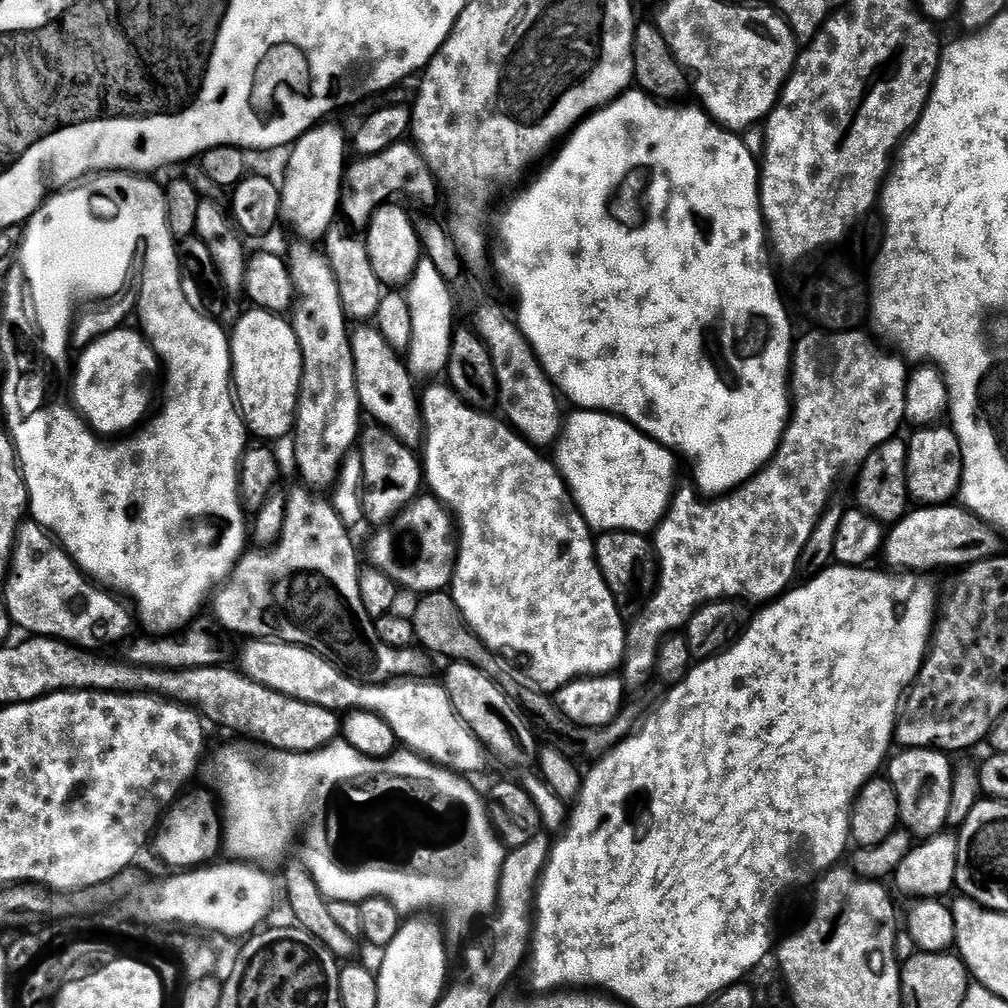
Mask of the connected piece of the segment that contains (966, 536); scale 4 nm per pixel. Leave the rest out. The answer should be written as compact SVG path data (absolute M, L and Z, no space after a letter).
M960 504L927 505L911 509L895 523L885 537L883 559L893 569L931 572L934 568L965 568L976 561L1003 555L1003 535Z

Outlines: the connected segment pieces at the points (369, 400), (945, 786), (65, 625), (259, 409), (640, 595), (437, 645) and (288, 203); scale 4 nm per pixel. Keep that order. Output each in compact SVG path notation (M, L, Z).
M360 326L351 333L352 353L354 354L354 374L360 395L360 407L377 420L381 429L397 436L406 447L413 450L421 447L425 439L422 404L418 399L417 381L401 353L395 352L382 338L380 329L375 326Z
M909 748L897 753L897 756L895 753L887 761L886 776L897 792L897 802L900 807L899 823L916 838L941 835L945 831L950 814L953 761L948 761L951 759L935 748Z
M35 522L25 523L20 529L6 587L8 589L2 593L2 599L8 607L11 623L25 627L32 636L49 636L51 640L64 640L67 644L75 644L77 648L112 650L108 648L122 643L124 639L127 641L133 635L131 634L132 620L134 624L133 613L131 616L115 600L117 597L111 591L97 586L85 576L59 543Z
M259 306L252 309L230 332L234 395L249 433L253 437L261 436L264 439L261 441L272 442L268 440L280 440L295 429L304 363L291 323L279 312Z
M601 532L595 537L594 543L596 563L599 564L600 573L614 594L614 602L621 616L639 616L652 593L656 591L658 583L658 561L653 541L638 532Z
M447 591L430 592L421 595L417 600L420 601L416 604L416 613L411 613L410 619L421 649L429 653L437 652L438 655L445 656L445 661L448 662L478 666L478 670L482 670L482 674L486 674L486 678L490 678L490 682L494 682L498 690L516 694L520 688L516 681L517 669L509 666L503 656L493 652L490 646L486 646L486 642L482 642L482 638L476 636Z
M317 126L311 128L305 136L301 136L295 144L291 145L292 153L290 154L289 168L286 170L285 174L285 184L280 191L280 207L279 211L282 213L283 219L288 219L288 224L297 232L299 239L304 242L317 242L316 240L323 241L327 237L330 229L337 223L338 213L341 211L340 198L342 195L342 189L344 187L344 174L346 171L346 165L349 163L350 155L348 156L348 148L350 152L350 144L344 141L344 132L340 128L324 128L325 126Z

